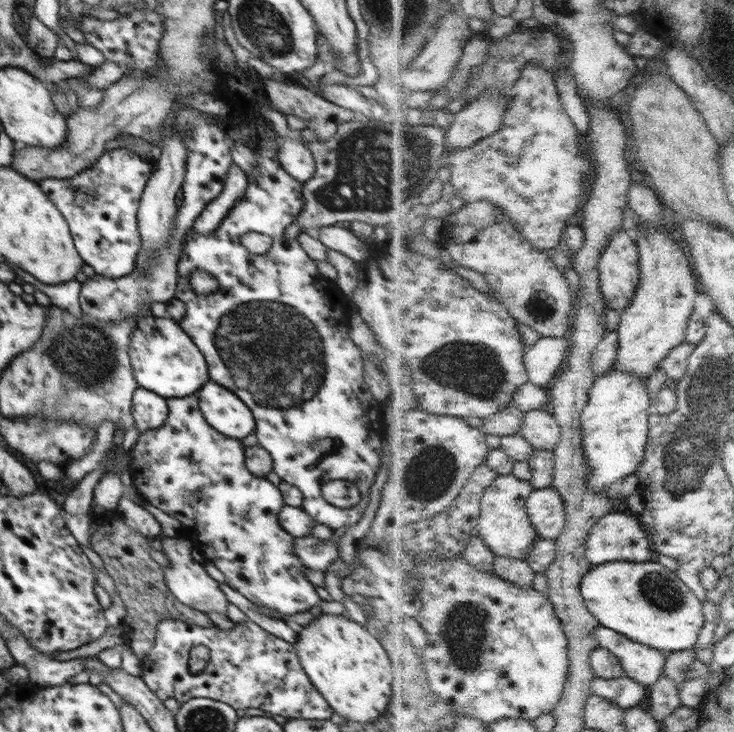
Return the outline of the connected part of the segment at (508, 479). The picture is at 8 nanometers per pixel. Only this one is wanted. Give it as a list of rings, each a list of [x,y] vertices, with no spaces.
[[[512,473],[500,475],[496,482],[486,489],[483,498],[481,527],[477,532],[481,533],[497,556],[511,556],[511,558],[527,560],[535,548],[535,544],[541,538],[539,530],[531,519],[528,506],[536,486],[532,481],[522,480],[518,475]]]

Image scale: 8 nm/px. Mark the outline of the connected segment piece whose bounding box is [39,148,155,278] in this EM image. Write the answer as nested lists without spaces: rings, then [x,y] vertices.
[[[126,148],[103,150],[102,157],[96,165],[79,172],[70,178],[42,179],[39,181],[41,189],[56,205],[68,224],[78,254],[86,264],[94,268],[99,275],[108,278],[120,278],[130,274],[136,267],[135,260],[141,247],[138,234],[137,214],[139,202],[144,187],[147,186],[150,175],[153,174],[155,164],[139,157]]]

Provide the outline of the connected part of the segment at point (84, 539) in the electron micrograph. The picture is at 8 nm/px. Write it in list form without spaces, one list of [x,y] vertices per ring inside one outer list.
[[[106,455],[99,467],[89,472],[84,478],[81,478],[77,487],[75,487],[63,503],[63,518],[67,529],[74,535],[81,547],[88,549],[90,542],[91,504],[93,502],[94,489],[100,482],[101,477],[106,473]]]

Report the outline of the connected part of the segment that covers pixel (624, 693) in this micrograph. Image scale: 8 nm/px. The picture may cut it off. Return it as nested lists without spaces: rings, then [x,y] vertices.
[[[629,675],[612,680],[598,676],[592,683],[592,692],[608,697],[621,708],[628,710],[641,706],[642,700],[646,698],[646,685],[634,680]]]

